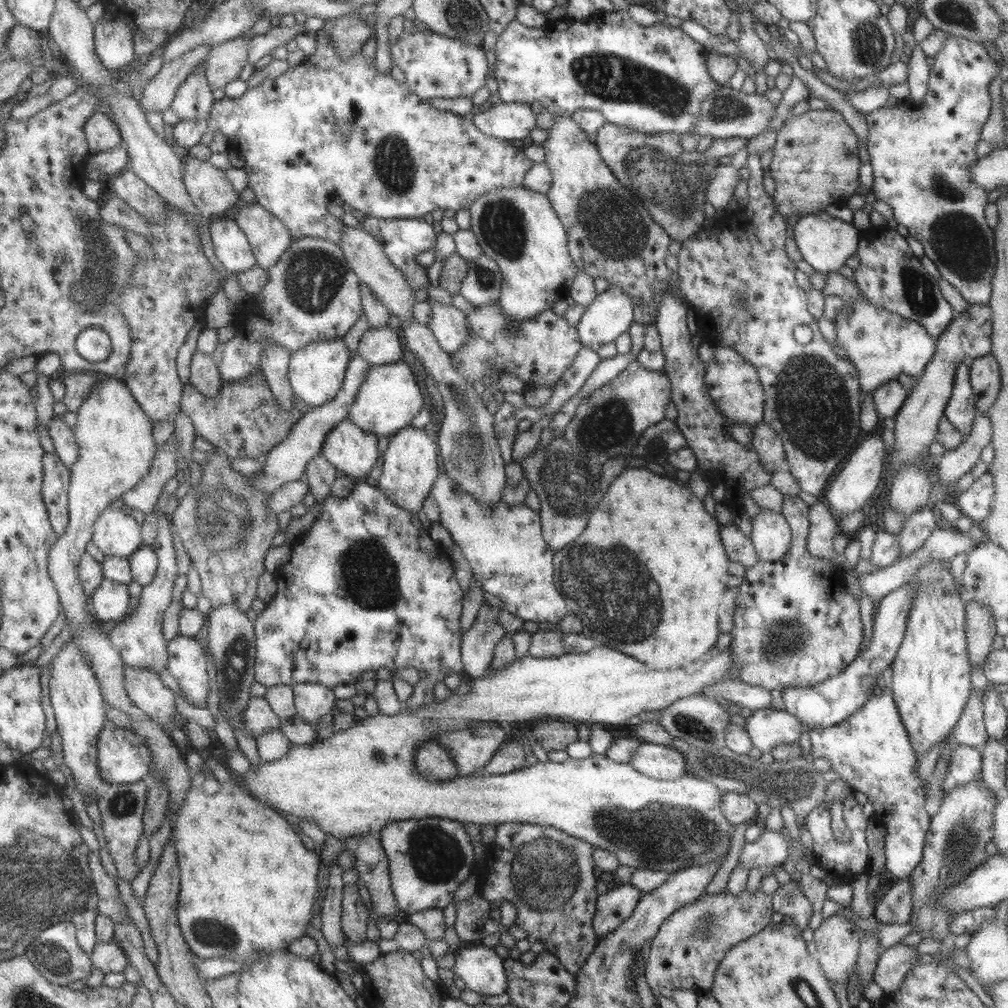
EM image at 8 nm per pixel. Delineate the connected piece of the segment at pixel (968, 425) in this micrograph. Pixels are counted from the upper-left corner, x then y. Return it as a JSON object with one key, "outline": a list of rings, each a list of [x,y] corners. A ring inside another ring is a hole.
{"outline":[[[963,361],[957,366],[952,398],[944,410],[944,417],[964,437],[972,433],[973,421],[978,414],[976,396],[970,382],[970,362]]]}

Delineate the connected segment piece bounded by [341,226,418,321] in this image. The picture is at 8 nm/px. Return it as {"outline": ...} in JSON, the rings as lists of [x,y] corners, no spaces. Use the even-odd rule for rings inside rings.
{"outline":[[[347,226],[341,245],[364,284],[369,284],[373,288],[374,293],[388,305],[394,315],[398,316],[402,321],[417,320],[415,311],[416,303],[418,302],[417,289],[409,280],[405,270],[398,268],[392,262],[382,242],[364,226]]]}

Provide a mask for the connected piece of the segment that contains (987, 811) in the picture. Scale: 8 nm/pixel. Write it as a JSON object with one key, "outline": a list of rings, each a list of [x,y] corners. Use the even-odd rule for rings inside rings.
{"outline":[[[983,779],[969,782],[964,786],[951,785],[944,794],[940,808],[930,819],[930,828],[927,830],[923,857],[911,873],[912,881],[912,918],[918,933],[914,933],[914,940],[933,939],[942,941],[950,935],[950,923],[955,914],[948,914],[944,910],[934,908],[934,897],[938,891],[962,881],[970,875],[976,867],[988,860],[986,844],[994,836],[994,809],[998,799],[987,789]]]}

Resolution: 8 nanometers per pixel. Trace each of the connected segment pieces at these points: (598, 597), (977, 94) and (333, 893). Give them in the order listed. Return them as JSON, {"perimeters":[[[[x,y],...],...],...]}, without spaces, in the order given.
{"perimeters":[[[[638,466],[626,468],[614,480],[614,484],[608,488],[602,504],[608,504],[608,506],[598,506],[594,510],[594,518],[589,518],[590,530],[586,530],[586,534],[582,534],[576,543],[558,552],[555,559],[558,572],[558,586],[564,591],[571,612],[582,617],[583,632],[586,636],[593,638],[597,646],[601,645],[614,650],[620,650],[624,654],[628,654],[632,658],[648,664],[654,670],[672,671],[688,666],[691,662],[698,660],[698,658],[713,649],[720,633],[717,608],[723,599],[724,593],[729,588],[726,571],[731,561],[724,550],[722,537],[720,537],[720,523],[716,520],[716,517],[712,517],[704,509],[704,503],[692,493],[688,485],[682,488],[676,482],[654,474],[646,466],[642,468],[638,468]]],[[[949,34],[942,45],[942,49],[935,55],[936,62],[931,67],[932,77],[929,79],[929,88],[931,94],[921,101],[904,100],[898,106],[884,105],[874,112],[866,113],[868,138],[867,149],[870,155],[870,163],[873,168],[873,187],[870,189],[876,195],[878,201],[884,201],[893,210],[892,224],[902,224],[909,230],[909,234],[917,238],[924,247],[925,255],[936,264],[941,277],[945,278],[957,288],[963,298],[972,305],[983,304],[988,305],[992,294],[992,279],[996,270],[997,252],[995,247],[994,229],[988,226],[985,219],[985,208],[988,204],[988,192],[982,190],[982,186],[973,181],[971,177],[970,167],[979,159],[976,153],[976,144],[980,142],[981,130],[983,124],[988,120],[991,111],[991,96],[989,95],[989,86],[992,79],[1000,74],[1001,65],[994,63],[994,59],[988,56],[988,52],[984,49],[984,45],[973,42],[966,38]]],[[[339,861],[330,866],[329,888],[323,906],[323,934],[331,947],[342,947],[348,941],[342,924],[342,908],[344,908],[345,871]]]]}

